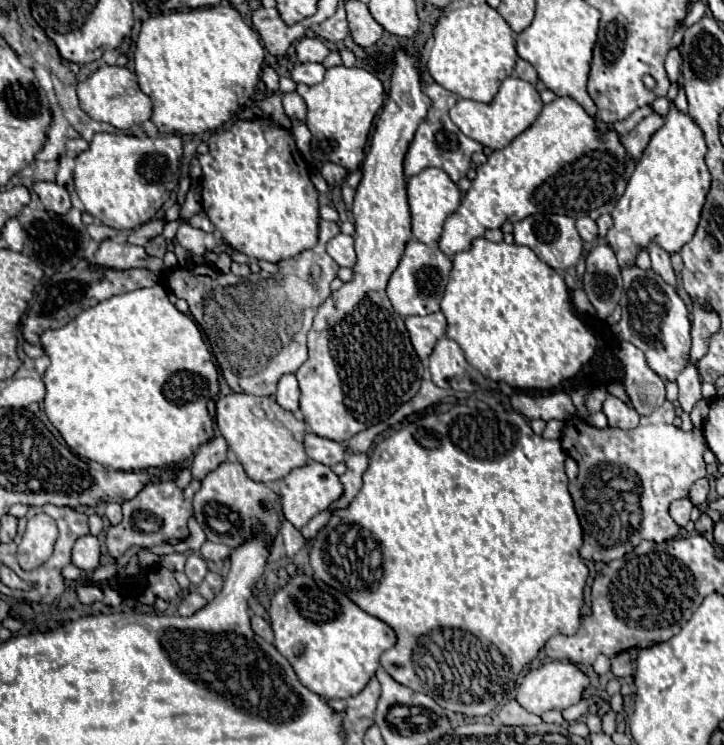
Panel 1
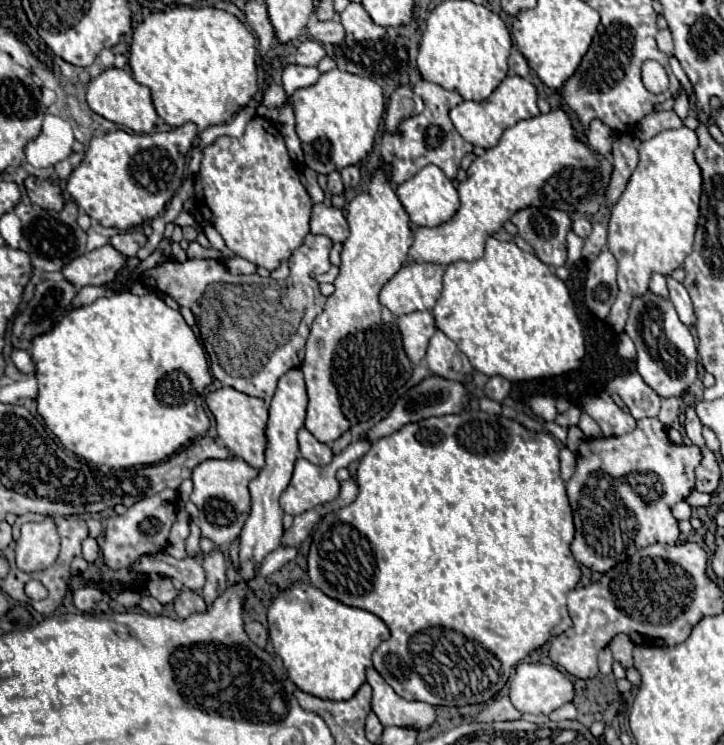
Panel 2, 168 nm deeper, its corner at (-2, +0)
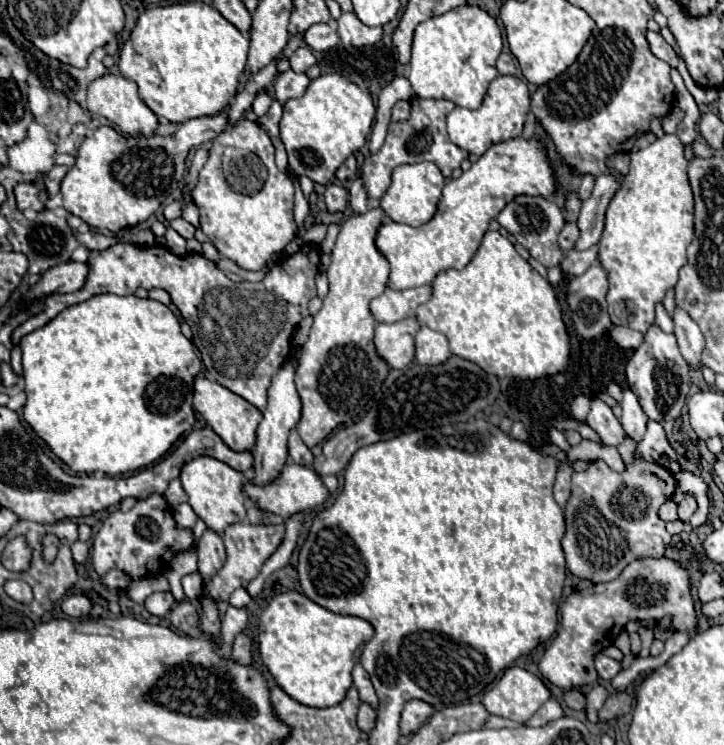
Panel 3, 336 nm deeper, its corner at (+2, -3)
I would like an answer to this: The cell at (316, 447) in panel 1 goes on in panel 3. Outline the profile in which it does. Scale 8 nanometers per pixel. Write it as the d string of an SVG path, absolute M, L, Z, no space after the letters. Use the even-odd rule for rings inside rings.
M291 430L289 434L289 456L295 464L301 464L301 466L311 466L313 464L313 452L305 446L305 442L299 438L297 430Z

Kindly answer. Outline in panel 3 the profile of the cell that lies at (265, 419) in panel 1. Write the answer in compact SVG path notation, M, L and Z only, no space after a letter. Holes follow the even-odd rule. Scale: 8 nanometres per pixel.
M199 378L195 382L195 394L193 394L193 408L205 418L205 422L213 428L213 432L235 452L251 452L255 446L255 430L261 422L261 412L243 400L241 396L233 394L225 386L217 382L209 382Z

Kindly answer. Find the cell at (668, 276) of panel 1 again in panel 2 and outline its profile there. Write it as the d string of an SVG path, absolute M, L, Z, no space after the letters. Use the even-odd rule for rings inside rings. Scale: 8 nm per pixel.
M667 277L667 285L669 285L669 299L671 299L671 303L673 303L679 319L687 327L693 327L695 325L695 311L693 311L691 297L689 297L687 289L679 281L675 281L671 277Z

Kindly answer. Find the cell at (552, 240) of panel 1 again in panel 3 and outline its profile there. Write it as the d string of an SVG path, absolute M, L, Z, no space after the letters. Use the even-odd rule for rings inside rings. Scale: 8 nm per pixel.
M519 196L513 202L509 202L501 214L497 216L497 222L515 236L515 240L537 260L541 262L545 268L551 266L559 266L563 260L563 252L557 244L557 236L559 230L565 224L565 218L561 214L561 210L557 208L555 202L547 200L547 198L539 198L539 196Z

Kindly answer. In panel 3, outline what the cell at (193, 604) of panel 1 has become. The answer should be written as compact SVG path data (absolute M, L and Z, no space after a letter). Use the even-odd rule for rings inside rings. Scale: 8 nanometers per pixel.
M189 600L177 602L171 610L171 622L183 634L195 636L199 632L199 612L197 612L195 604L191 604Z

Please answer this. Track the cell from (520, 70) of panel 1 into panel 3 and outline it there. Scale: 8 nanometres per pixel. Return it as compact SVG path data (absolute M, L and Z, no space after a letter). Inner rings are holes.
M503 52L497 60L497 70L499 74L517 74L517 62L511 52Z

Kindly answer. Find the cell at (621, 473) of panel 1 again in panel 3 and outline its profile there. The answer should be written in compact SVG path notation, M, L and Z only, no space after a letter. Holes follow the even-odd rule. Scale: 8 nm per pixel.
M625 436L617 446L625 470L615 472L603 460L595 460L581 474L573 474L571 498L565 504L567 532L563 538L563 552L567 568L579 578L591 582L609 582L637 558L663 556L671 544L671 534L659 518L659 506L673 498L677 482L671 470L657 462L637 456L637 440Z

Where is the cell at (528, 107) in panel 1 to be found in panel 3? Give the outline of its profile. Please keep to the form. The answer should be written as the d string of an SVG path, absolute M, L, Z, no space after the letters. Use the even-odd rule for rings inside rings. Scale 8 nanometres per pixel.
M497 76L489 84L489 90L485 94L481 108L469 110L469 108L457 106L447 116L447 132L451 142L455 142L459 148L467 150L469 154L481 156L491 144L521 136L529 108L531 108L531 98L529 98L527 82L517 76Z

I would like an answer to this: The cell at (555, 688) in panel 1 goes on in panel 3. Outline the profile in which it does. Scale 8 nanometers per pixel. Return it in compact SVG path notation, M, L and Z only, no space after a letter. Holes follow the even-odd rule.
M511 666L485 694L483 704L491 714L527 722L551 698L545 682L525 668Z

